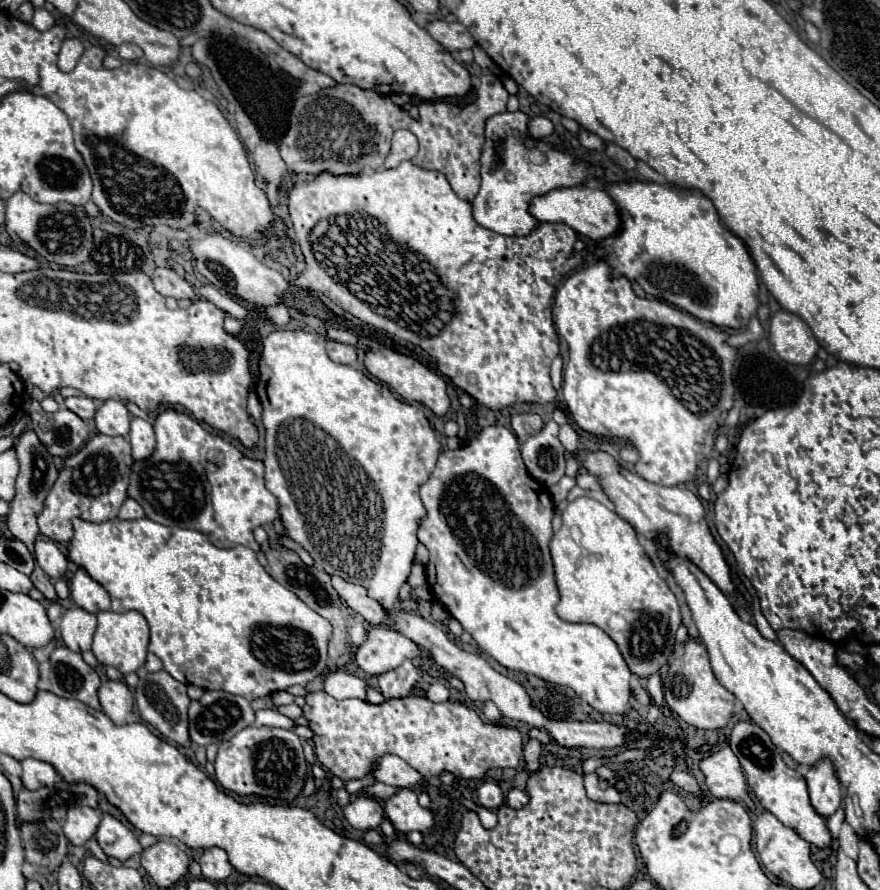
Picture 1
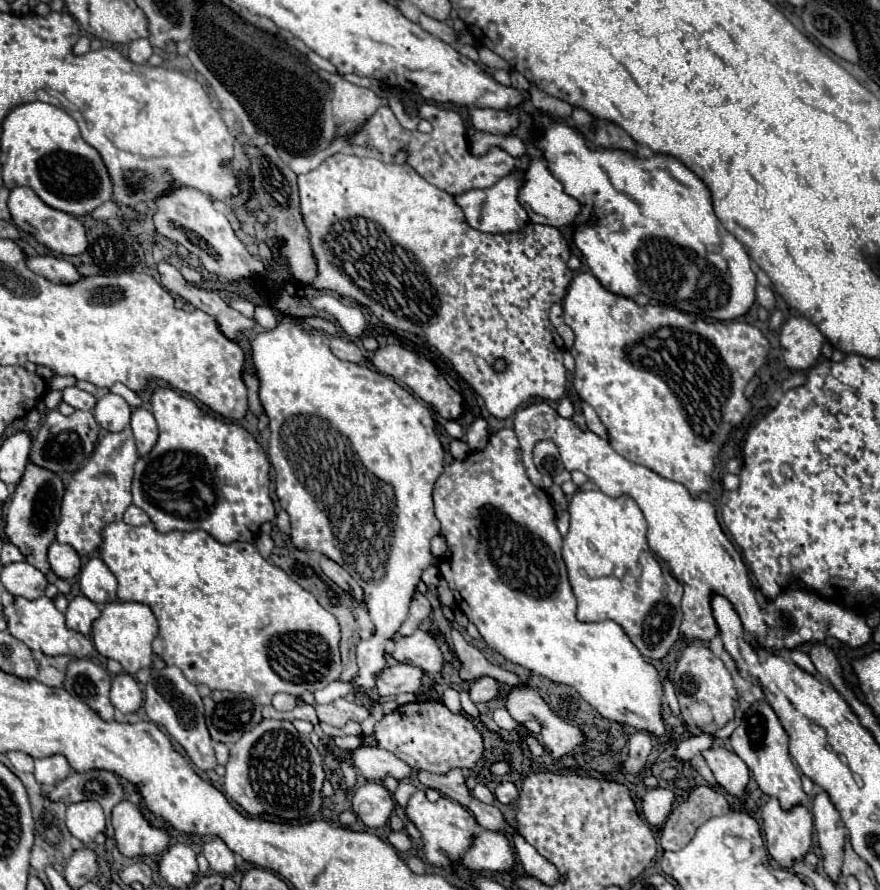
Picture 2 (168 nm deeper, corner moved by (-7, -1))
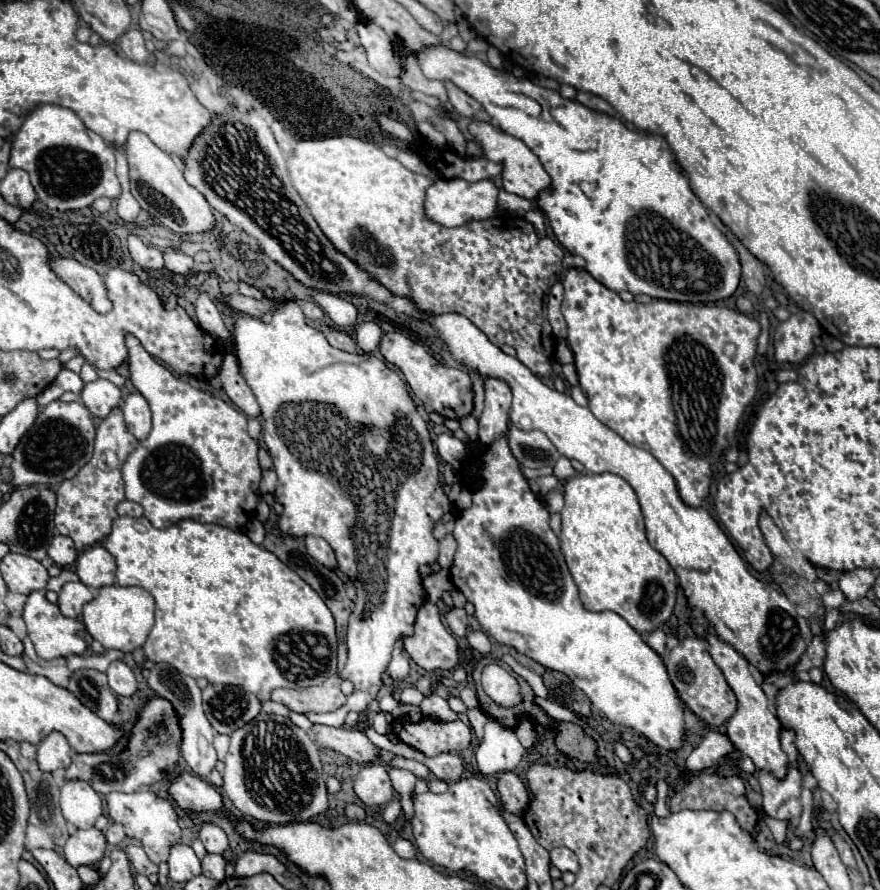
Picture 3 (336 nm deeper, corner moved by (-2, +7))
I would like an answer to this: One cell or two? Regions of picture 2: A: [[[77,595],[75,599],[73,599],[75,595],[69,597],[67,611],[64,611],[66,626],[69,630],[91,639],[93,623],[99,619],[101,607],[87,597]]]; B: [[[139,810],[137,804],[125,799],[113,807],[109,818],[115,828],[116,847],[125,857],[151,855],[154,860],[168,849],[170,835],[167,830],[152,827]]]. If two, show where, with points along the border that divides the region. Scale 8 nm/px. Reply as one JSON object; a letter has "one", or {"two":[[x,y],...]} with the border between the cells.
{"A":"one","B":"one"}

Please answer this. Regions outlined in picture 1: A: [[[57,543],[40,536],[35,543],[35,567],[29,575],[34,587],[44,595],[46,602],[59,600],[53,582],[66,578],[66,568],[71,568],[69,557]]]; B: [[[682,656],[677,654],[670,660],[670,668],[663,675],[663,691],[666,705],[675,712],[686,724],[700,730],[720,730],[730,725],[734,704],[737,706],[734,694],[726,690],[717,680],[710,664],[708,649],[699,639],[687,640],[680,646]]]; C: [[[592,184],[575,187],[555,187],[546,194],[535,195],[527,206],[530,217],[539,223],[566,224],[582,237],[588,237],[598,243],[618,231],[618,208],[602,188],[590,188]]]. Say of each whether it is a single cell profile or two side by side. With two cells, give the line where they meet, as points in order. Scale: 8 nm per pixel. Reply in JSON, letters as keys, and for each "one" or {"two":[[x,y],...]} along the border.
{"A":{"two":[[35,563],[44,572],[53,581]]},"B":"one","C":"one"}

